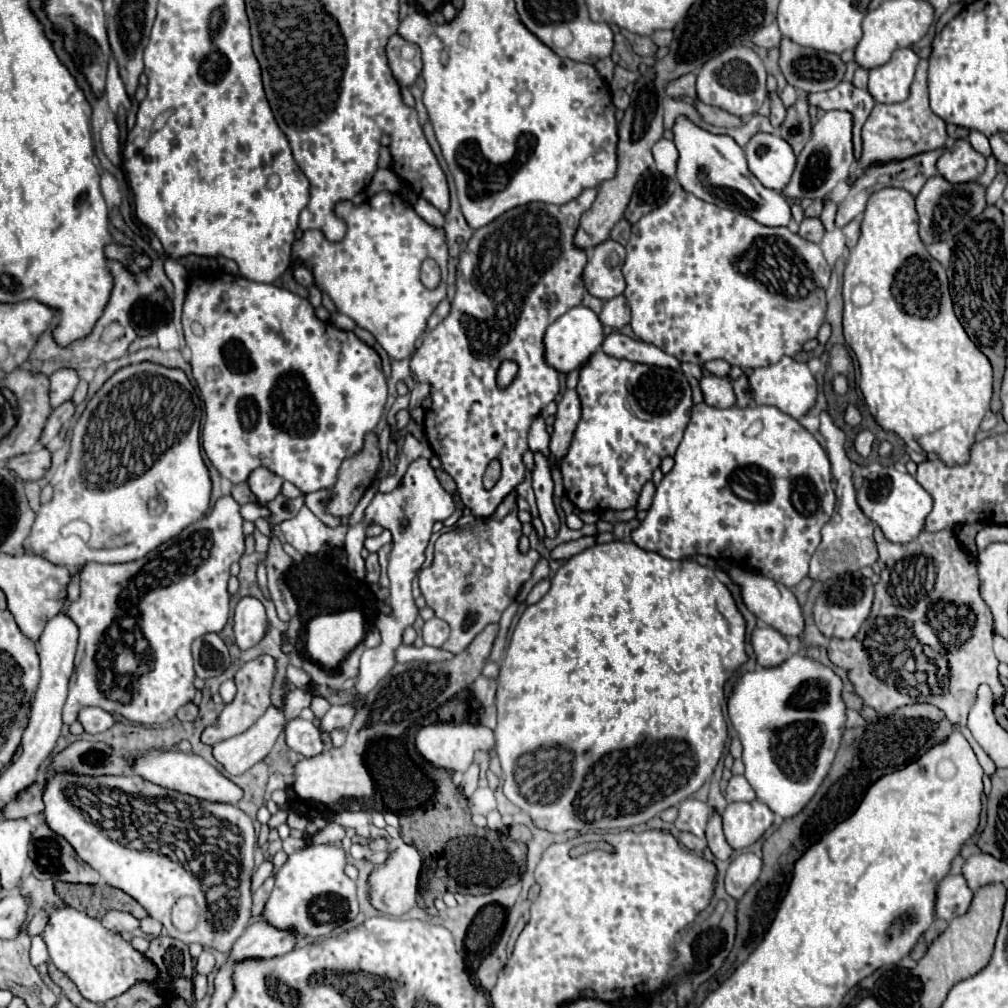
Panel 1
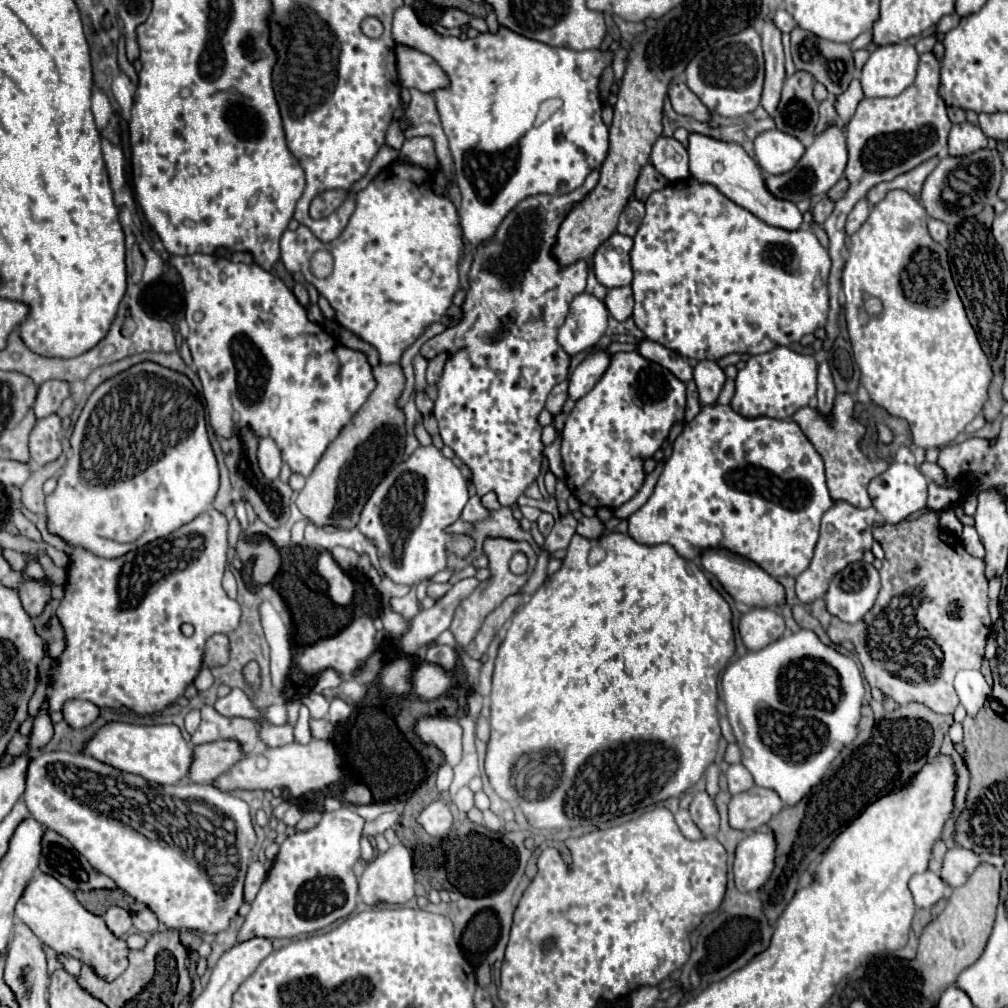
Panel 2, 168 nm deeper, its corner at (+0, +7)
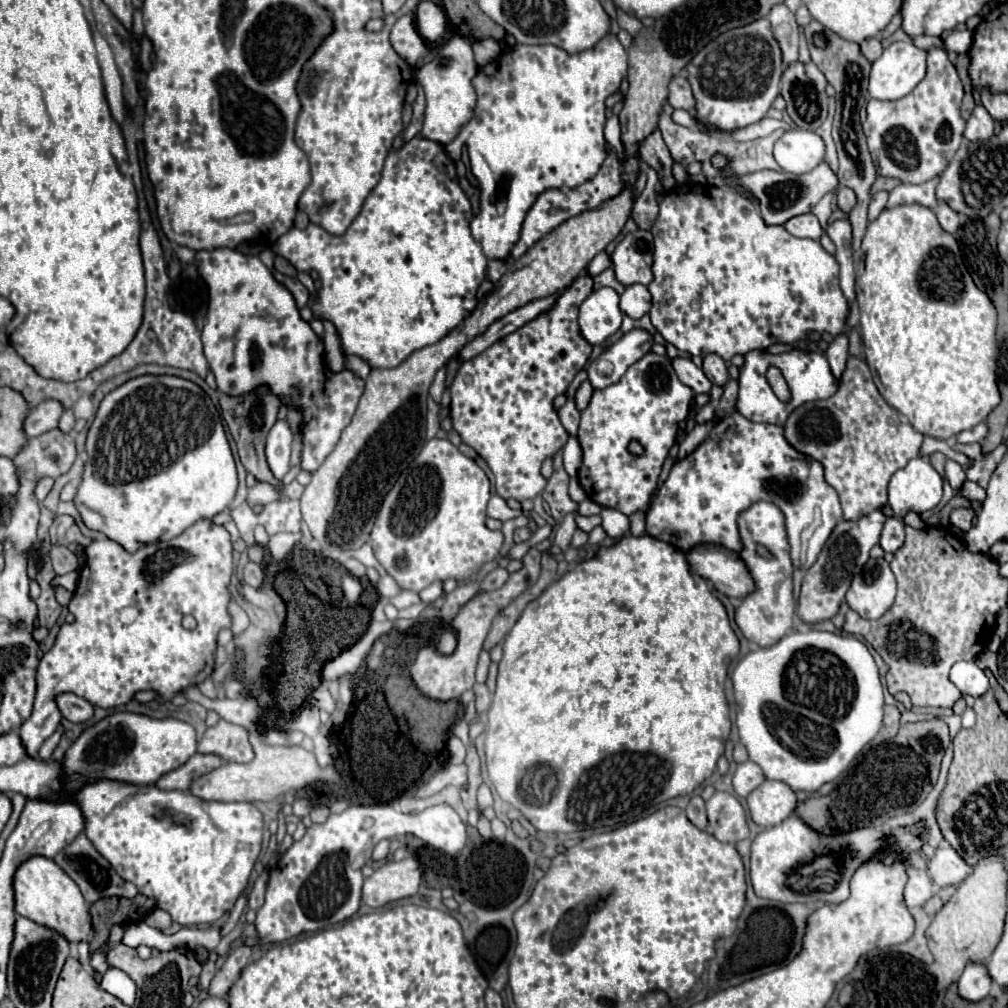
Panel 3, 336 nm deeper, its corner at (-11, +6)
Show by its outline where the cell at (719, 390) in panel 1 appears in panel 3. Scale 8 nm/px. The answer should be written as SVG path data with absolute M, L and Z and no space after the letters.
M706 355L704 357L704 365L702 365L706 377L710 379L712 385L718 385L718 387L724 387L728 383L728 367L724 363L722 357L718 355Z

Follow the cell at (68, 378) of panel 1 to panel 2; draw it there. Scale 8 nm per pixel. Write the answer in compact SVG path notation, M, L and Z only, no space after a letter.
M49 380L39 386L33 412L37 418L45 418L49 414L55 414L61 402L69 396L69 384L61 380Z

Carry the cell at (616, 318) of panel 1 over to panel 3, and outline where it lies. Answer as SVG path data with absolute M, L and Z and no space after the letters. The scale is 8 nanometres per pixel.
M630 285L620 295L620 311L626 313L630 319L640 319L650 311L650 293L646 285Z

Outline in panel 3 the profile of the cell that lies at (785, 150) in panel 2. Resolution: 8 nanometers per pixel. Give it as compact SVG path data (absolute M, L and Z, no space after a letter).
M794 129L786 131L774 145L774 159L776 163L788 171L788 173L808 173L824 161L824 141L820 135L804 131L804 129Z

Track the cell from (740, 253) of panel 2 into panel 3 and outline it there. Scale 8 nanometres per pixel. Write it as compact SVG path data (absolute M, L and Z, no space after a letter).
M686 181L678 187L674 187L670 193L666 193L660 199L660 213L658 213L658 219L652 227L652 235L654 235L654 263L652 263L654 279L648 285L648 291L652 293L652 309L648 315L650 315L656 331L680 351L686 351L690 355L700 355L700 357L716 353L724 361L730 361L738 353L746 355L754 349L766 349L774 343L794 345L794 343L806 339L808 333L812 333L812 331L830 333L834 337L848 331L848 325L846 325L848 303L846 303L846 299L840 291L840 285L838 285L838 263L836 263L834 255L830 255L820 245L820 241L798 239L798 237L790 235L782 225L768 225L762 219L758 205L754 205L748 197L744 197L742 193L738 193L730 187L708 187L708 189L704 189L704 185L694 183L694 181Z

